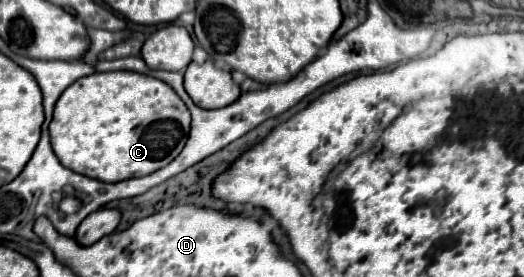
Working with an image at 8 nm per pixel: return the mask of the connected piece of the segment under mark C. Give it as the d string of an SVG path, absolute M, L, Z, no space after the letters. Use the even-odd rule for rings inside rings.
M106 71L78 79L60 95L50 121L52 151L60 163L104 183L162 169L180 155L188 131L190 111L174 89L136 71Z

